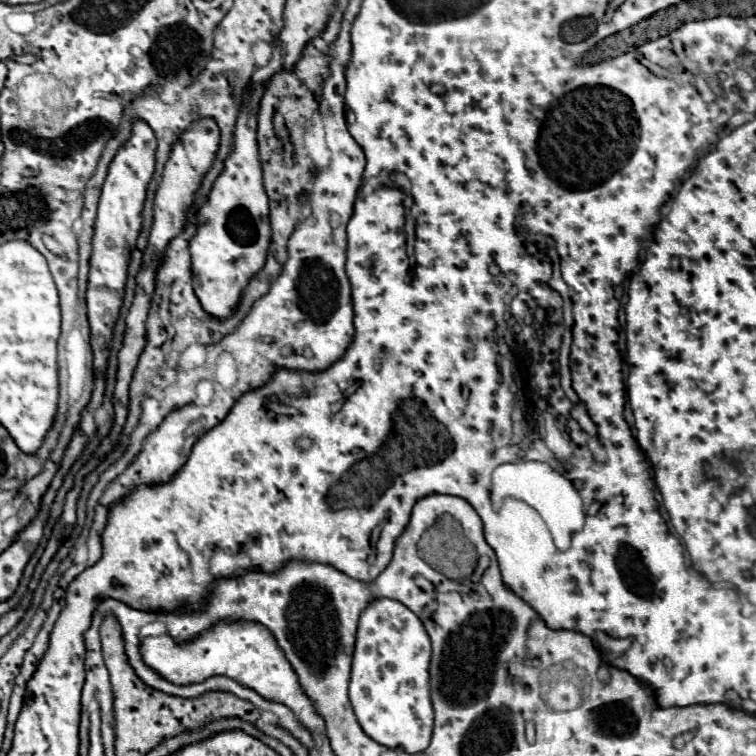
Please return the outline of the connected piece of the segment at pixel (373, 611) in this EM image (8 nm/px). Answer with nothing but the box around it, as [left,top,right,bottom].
[349,597,433,753]

